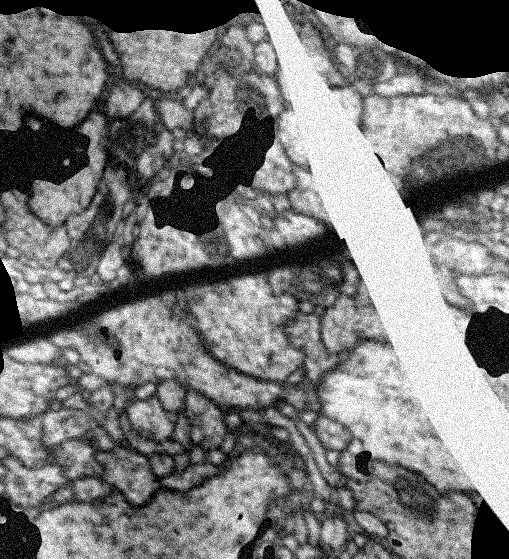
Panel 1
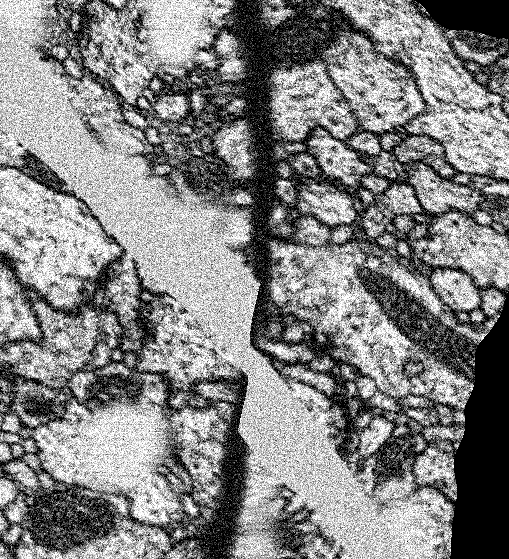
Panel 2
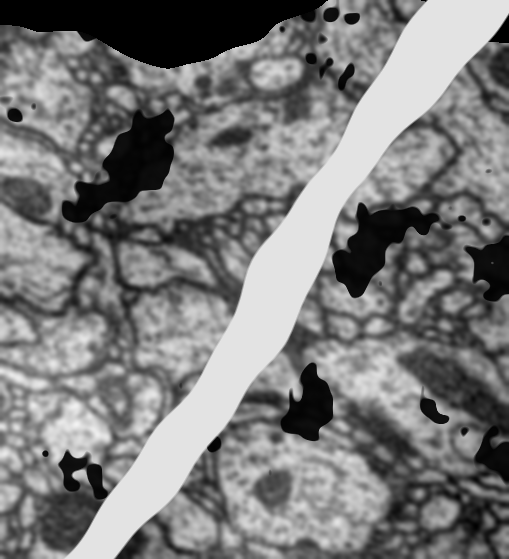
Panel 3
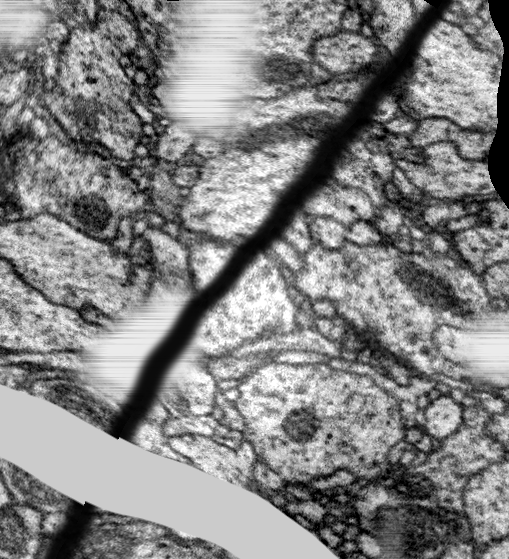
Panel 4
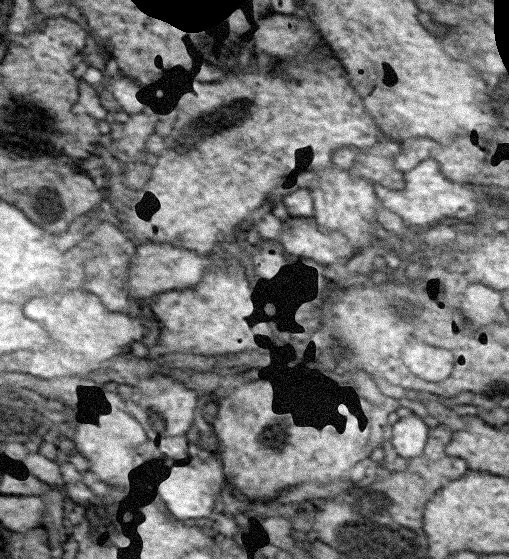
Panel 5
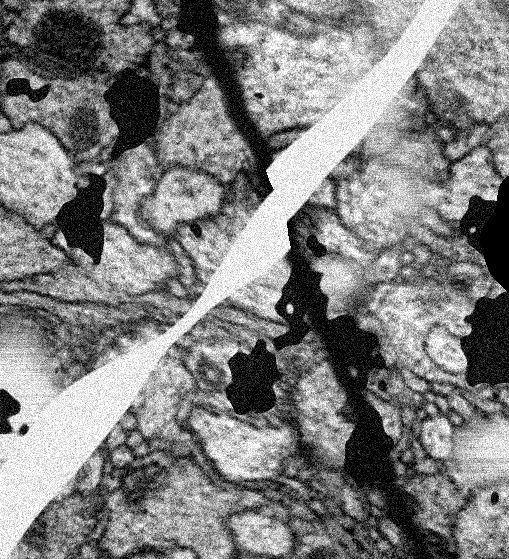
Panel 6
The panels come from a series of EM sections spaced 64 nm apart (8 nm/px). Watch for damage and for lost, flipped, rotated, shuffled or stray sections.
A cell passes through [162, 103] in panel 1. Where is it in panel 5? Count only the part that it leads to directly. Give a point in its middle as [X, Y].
[324, 554]

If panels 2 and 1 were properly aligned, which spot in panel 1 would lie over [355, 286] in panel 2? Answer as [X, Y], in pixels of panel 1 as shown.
[131, 339]

